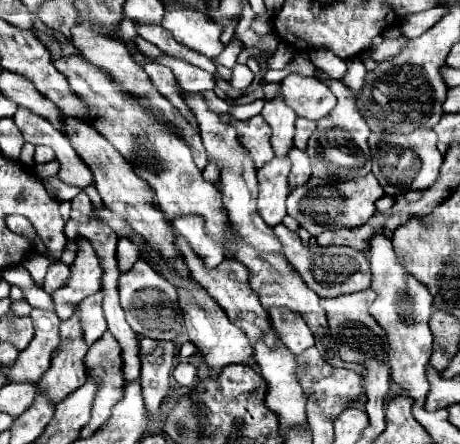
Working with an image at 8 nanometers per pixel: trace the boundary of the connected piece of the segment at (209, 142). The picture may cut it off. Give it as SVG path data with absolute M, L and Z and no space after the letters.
M183 93L183 101L187 103L187 107L191 109L191 113L195 115L195 119L199 123L199 131L201 131L203 145L207 149L209 161L215 161L219 165L219 169L221 169L221 185L223 185L221 195L223 195L223 203L225 203L229 221L243 235L243 239L247 243L251 243L255 249L265 251L265 253L281 251L281 243L275 237L273 229L261 219L261 215L257 215L255 165L253 165L251 157L241 151L241 145L237 141L237 131L233 131L231 123L223 123L221 117L207 107L207 101L205 101L203 95L199 95L199 93Z

